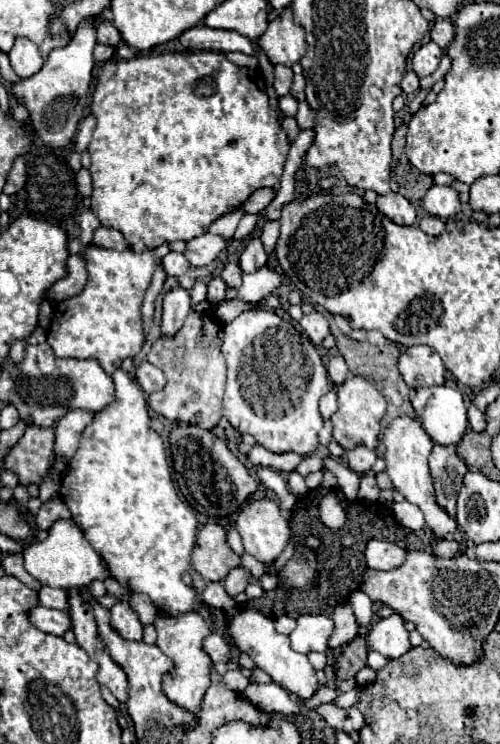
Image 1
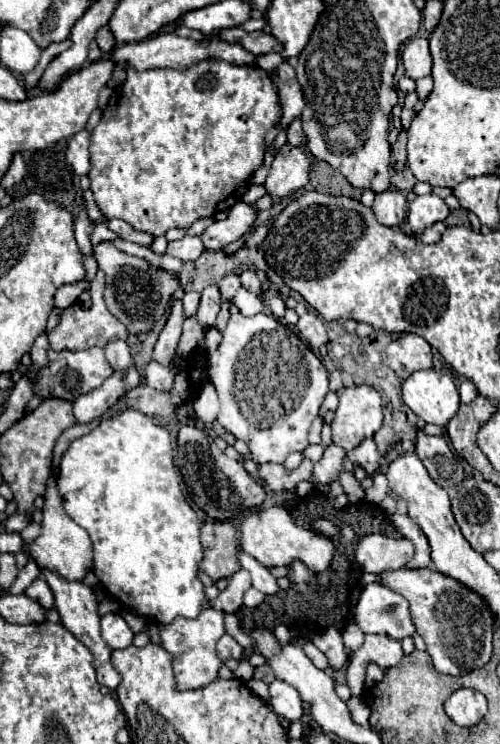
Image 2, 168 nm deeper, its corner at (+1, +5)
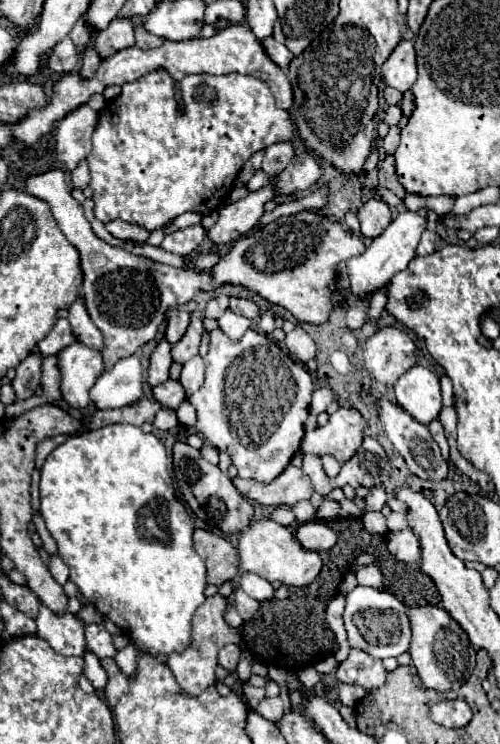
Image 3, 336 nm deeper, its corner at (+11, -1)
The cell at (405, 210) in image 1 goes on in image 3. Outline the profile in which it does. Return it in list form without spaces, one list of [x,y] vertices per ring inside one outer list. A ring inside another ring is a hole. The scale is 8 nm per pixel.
[[[377,197],[363,203],[363,207],[359,209],[357,215],[359,215],[359,223],[361,223],[361,233],[363,233],[363,237],[369,237],[369,239],[379,237],[391,223],[391,211],[389,211],[387,203]]]

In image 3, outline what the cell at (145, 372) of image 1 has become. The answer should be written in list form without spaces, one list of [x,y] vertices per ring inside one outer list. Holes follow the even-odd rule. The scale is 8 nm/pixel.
[[[167,379],[165,383],[151,387],[151,393],[167,409],[177,409],[185,401],[185,391],[183,391],[181,383],[173,381],[173,379]]]

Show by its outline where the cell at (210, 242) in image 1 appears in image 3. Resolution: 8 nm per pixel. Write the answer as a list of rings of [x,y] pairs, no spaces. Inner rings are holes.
[[[267,185],[261,191],[251,191],[245,199],[229,203],[219,211],[217,223],[207,231],[207,237],[215,245],[231,245],[241,235],[249,233],[263,215],[263,205],[273,199],[273,187]]]

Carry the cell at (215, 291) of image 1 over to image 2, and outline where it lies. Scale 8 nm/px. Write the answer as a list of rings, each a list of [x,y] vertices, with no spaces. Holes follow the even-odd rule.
[[[209,285],[203,293],[201,293],[201,303],[199,303],[199,311],[197,311],[197,321],[203,327],[203,331],[209,331],[215,325],[217,313],[221,309],[221,297],[219,297],[219,289],[215,285]]]

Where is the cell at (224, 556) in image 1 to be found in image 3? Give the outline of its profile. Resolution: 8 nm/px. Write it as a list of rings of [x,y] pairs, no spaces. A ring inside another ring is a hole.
[[[195,529],[193,545],[199,557],[205,559],[207,583],[213,583],[219,587],[236,576],[239,553],[227,539],[205,529]]]

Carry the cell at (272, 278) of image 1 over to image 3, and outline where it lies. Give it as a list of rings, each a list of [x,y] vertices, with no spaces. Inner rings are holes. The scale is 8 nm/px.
[[[225,311],[223,317],[219,319],[219,327],[225,331],[225,335],[231,339],[231,341],[239,341],[241,335],[251,327],[251,319],[245,319],[243,315],[237,315],[233,311]]]

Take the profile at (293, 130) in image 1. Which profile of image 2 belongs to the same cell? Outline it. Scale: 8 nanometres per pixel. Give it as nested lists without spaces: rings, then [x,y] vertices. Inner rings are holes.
[[[285,143],[269,169],[269,175],[265,181],[267,193],[279,199],[291,195],[293,191],[307,185],[309,169],[311,169],[311,161],[305,155],[305,151]]]

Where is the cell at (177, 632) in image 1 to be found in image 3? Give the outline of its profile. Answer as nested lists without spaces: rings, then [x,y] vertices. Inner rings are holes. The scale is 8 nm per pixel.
[[[213,595],[213,597],[207,597],[205,603],[203,603],[203,611],[197,611],[193,615],[193,639],[191,639],[191,645],[185,647],[185,651],[181,653],[173,653],[169,655],[169,661],[167,665],[171,667],[173,675],[175,675],[175,681],[177,685],[181,687],[181,693],[183,695],[199,695],[201,691],[205,691],[207,687],[215,685],[215,667],[217,667],[217,651],[227,645],[227,643],[241,643],[241,635],[237,629],[229,627],[225,621],[223,621],[223,611],[225,611],[225,597],[221,595]]]

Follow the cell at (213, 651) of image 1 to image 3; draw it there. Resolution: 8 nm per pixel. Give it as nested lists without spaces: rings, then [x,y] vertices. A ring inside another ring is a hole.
[[[225,645],[225,647],[221,647],[221,651],[219,651],[219,665],[225,667],[229,673],[233,673],[233,671],[237,669],[239,657],[241,657],[239,645]]]

